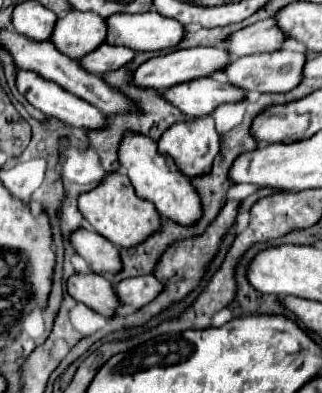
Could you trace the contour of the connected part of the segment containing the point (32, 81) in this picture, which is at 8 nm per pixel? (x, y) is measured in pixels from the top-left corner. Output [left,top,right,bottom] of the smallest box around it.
[16,70,108,130]

